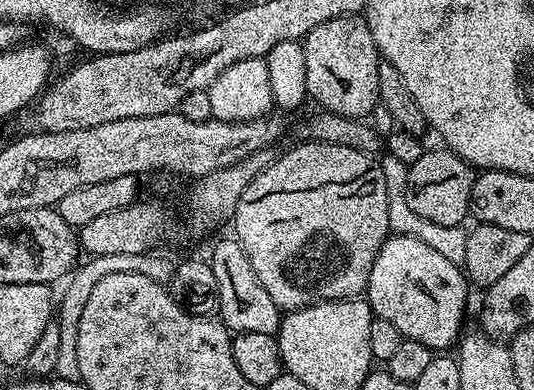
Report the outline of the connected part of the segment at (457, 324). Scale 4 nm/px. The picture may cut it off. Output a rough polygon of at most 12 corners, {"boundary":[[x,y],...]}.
{"boundary":[[391,234],[364,299],[405,339],[450,350],[468,277]]}

